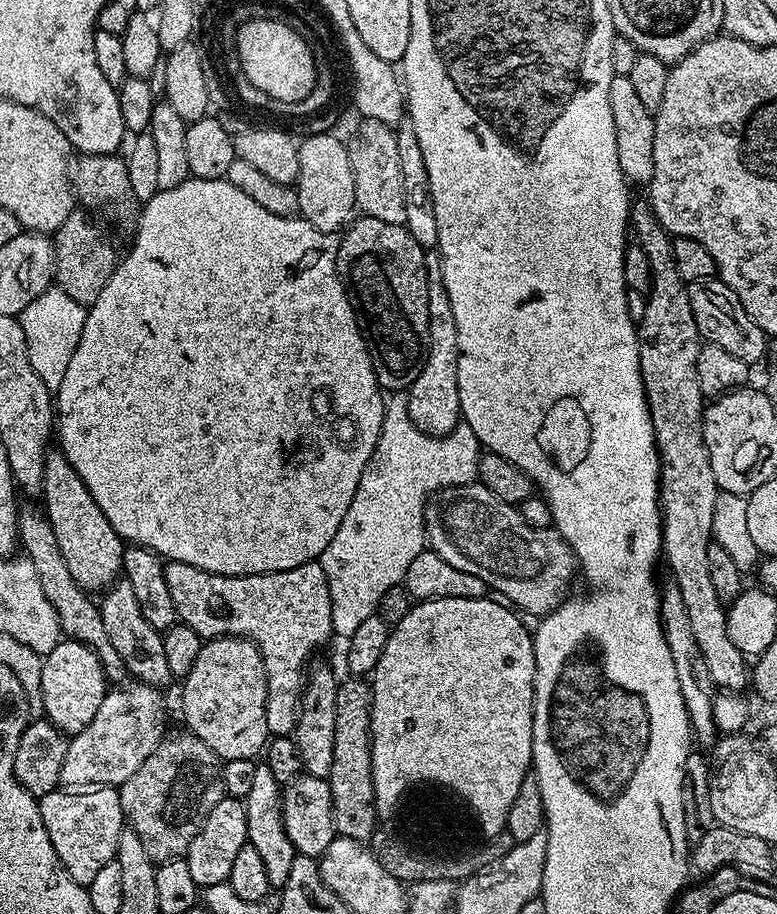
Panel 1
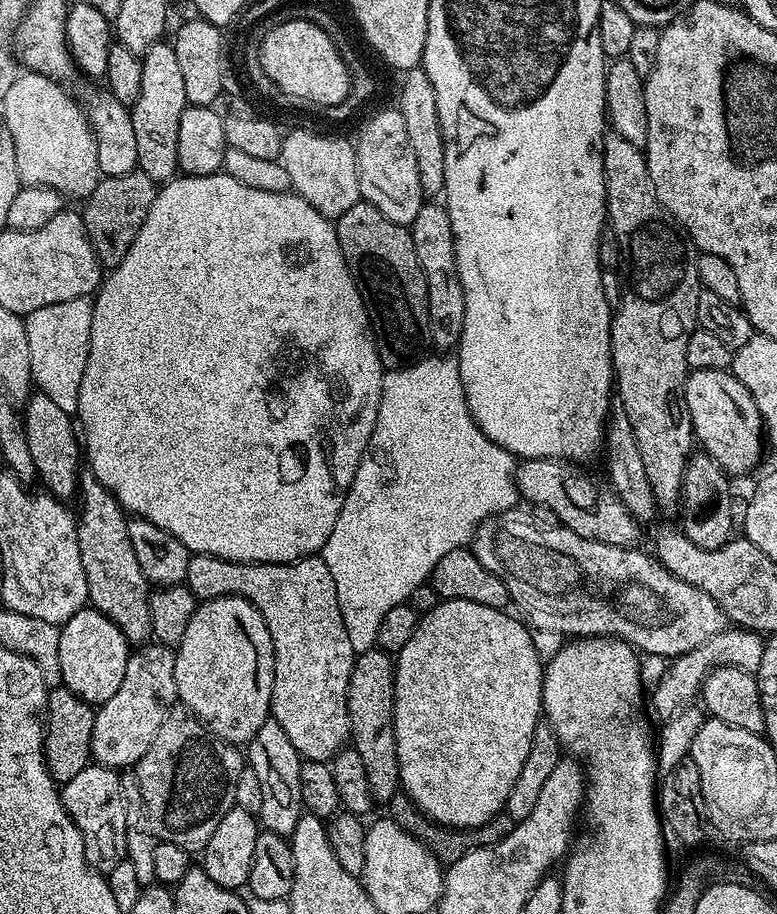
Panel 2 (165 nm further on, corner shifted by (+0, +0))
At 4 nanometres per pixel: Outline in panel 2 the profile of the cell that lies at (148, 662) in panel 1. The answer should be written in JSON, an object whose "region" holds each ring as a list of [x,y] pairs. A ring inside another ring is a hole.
{"region":[[[90,470],[80,473],[79,500],[76,537],[82,570],[86,570],[88,604],[106,614],[106,618],[110,618],[110,622],[114,622],[114,626],[122,630],[129,645],[147,645],[153,639],[148,601],[150,585],[142,574],[142,566],[138,566],[138,557],[130,543],[129,517],[114,494],[110,494],[110,490],[106,490],[106,486],[102,486],[102,482],[98,482],[98,478]]]}

